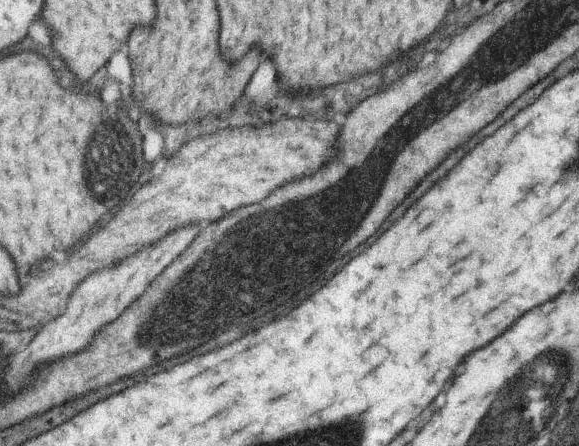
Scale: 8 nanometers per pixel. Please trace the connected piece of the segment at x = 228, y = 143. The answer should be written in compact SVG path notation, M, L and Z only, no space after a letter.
M296 118L294 122L288 120L288 122L280 122L280 124L272 124L272 126L268 126L268 124L258 128L251 126L231 128L229 126L212 135L192 134L192 140L182 145L168 158L164 172L160 176L156 176L154 180L150 180L148 184L144 184L138 192L134 192L126 204L128 208L123 206L122 210L115 214L104 228L100 227L95 231L82 246L82 250L76 252L72 256L72 260L68 260L68 264L64 264L64 266L54 264L44 274L29 276L27 286L22 288L20 294L16 296L24 296L30 301L30 304L45 310L50 318L64 314L69 298L77 286L95 271L115 267L121 261L140 253L142 249L146 249L161 239L164 240L167 235L178 229L188 225L200 226L200 224L204 224L202 220L206 220L206 224L213 223L214 220L224 218L226 214L234 212L240 206L256 204L256 202L264 200L274 188L278 188L286 182L302 180L306 176L316 174L324 164L328 164L336 156L338 132L340 132L340 126L336 122L326 122L326 120L310 122L310 120Z

